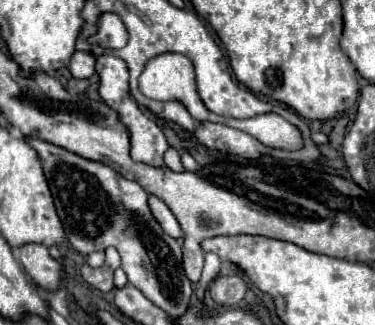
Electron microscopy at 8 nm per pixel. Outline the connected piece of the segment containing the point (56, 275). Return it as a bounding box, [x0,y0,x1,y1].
[20,244,62,290]

